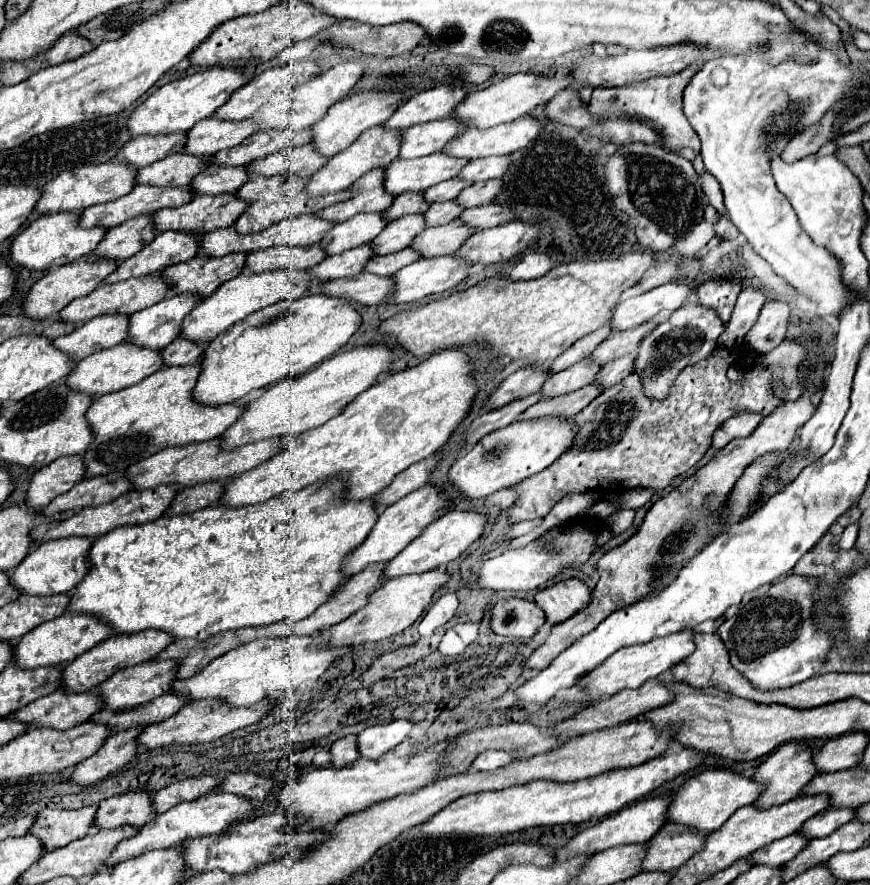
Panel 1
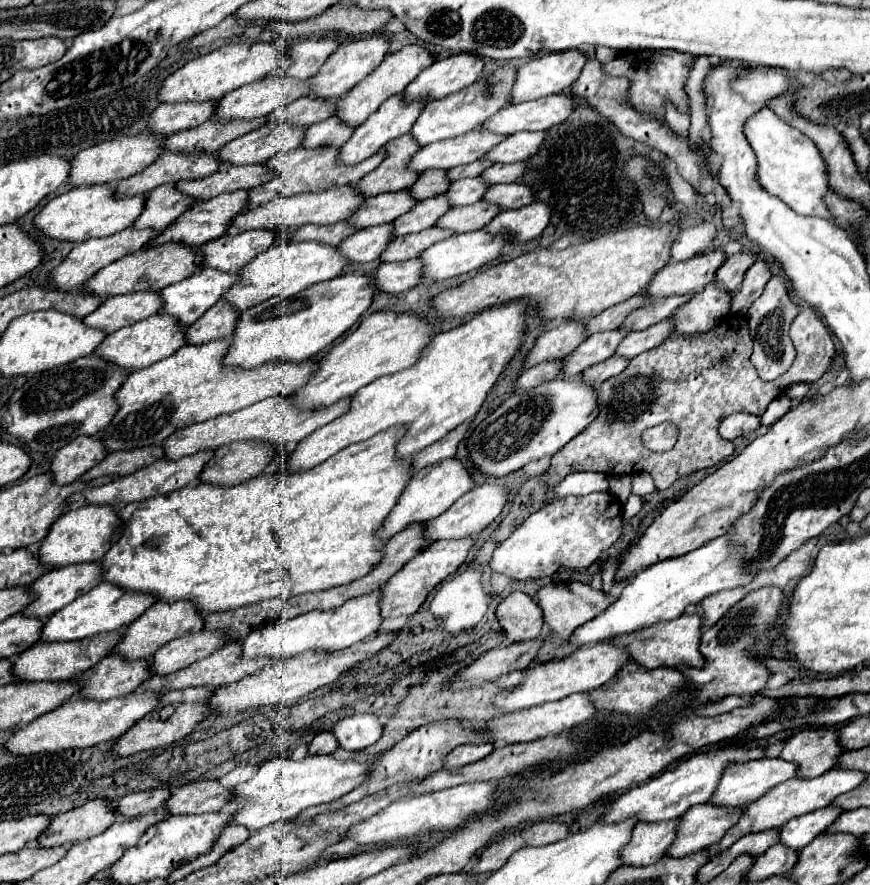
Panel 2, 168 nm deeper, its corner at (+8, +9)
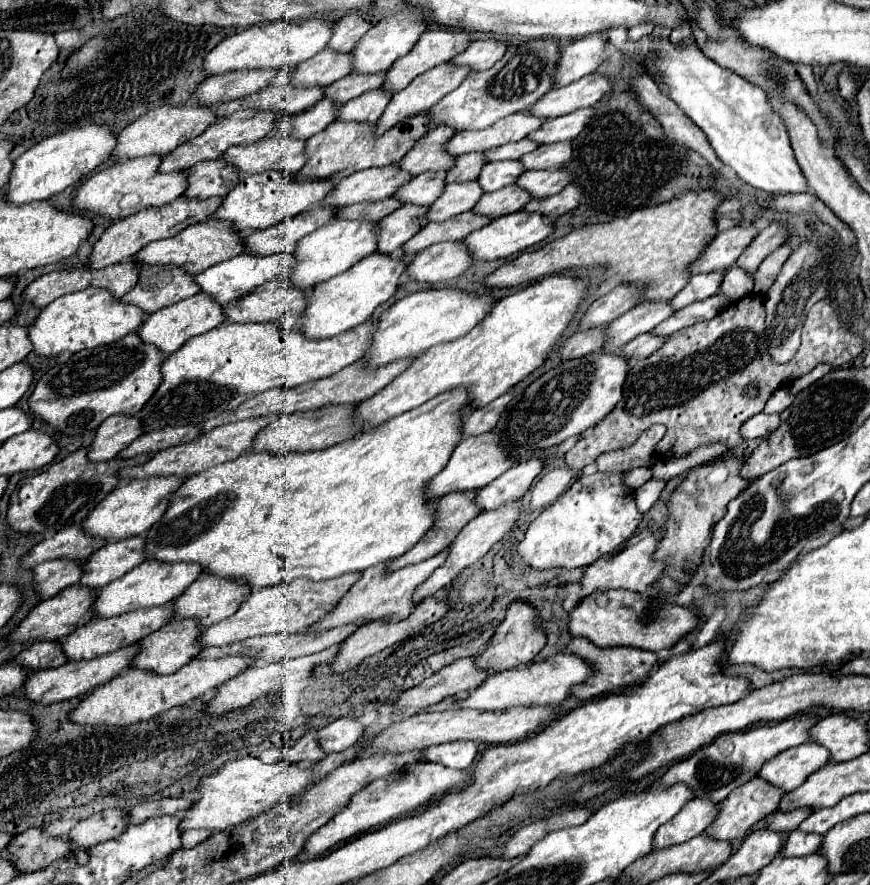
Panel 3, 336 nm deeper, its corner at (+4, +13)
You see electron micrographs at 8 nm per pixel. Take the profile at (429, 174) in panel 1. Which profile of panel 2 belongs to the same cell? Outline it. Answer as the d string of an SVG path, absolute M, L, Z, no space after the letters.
M472 130L464 136L442 140L420 148L410 160L408 168L416 172L424 172L430 168L454 168L460 164L470 164L482 158L504 138L506 136L500 136L488 130Z

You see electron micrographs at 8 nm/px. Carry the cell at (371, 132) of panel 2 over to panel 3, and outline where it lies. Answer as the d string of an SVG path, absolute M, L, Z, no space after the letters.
M446 62L446 64L442 64L442 66L436 66L436 68L428 70L428 72L424 72L422 76L414 78L414 80L410 82L410 86L406 86L404 90L400 90L398 94L392 96L392 100L390 100L390 104L386 106L384 114L382 114L380 120L376 122L374 136L380 138L386 130L390 130L392 126L400 124L404 118L412 118L412 116L416 116L416 114L424 114L424 112L426 112L428 108L432 108L440 98L444 98L448 92L456 90L456 88L462 84L462 80L464 80L466 76L468 76L468 68L452 68L452 64Z

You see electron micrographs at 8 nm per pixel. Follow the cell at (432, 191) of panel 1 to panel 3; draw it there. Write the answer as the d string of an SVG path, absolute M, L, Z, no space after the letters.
M518 140L518 142L512 142L512 144L504 144L500 148L490 148L488 152L484 152L484 158L488 162L494 162L494 160L518 160L520 156L536 150L538 146L532 144L532 140Z

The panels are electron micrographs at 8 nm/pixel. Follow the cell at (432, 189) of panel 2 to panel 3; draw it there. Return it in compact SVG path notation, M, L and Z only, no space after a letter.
M474 152L474 154L468 154L468 156L456 156L454 166L446 174L446 184L476 180L482 166L484 166L484 154Z

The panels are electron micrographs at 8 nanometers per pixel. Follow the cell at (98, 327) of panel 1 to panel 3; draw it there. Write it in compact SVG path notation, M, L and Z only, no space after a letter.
M150 266L140 270L136 286L122 296L124 304L136 304L142 312L152 314L168 304L196 294L192 276L176 266Z

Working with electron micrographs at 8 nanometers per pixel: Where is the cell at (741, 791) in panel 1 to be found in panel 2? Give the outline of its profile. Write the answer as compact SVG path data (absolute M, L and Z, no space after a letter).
M762 758L746 764L732 764L724 770L712 804L746 806L764 796L776 784L796 776L798 766L782 758Z

